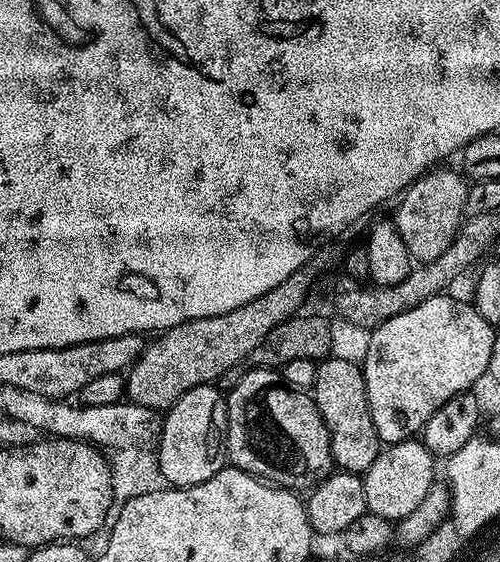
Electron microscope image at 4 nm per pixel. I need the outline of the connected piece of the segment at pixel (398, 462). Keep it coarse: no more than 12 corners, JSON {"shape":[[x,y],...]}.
{"shape":[[420,439],[382,448],[363,474],[366,510],[401,522],[435,483]]}

